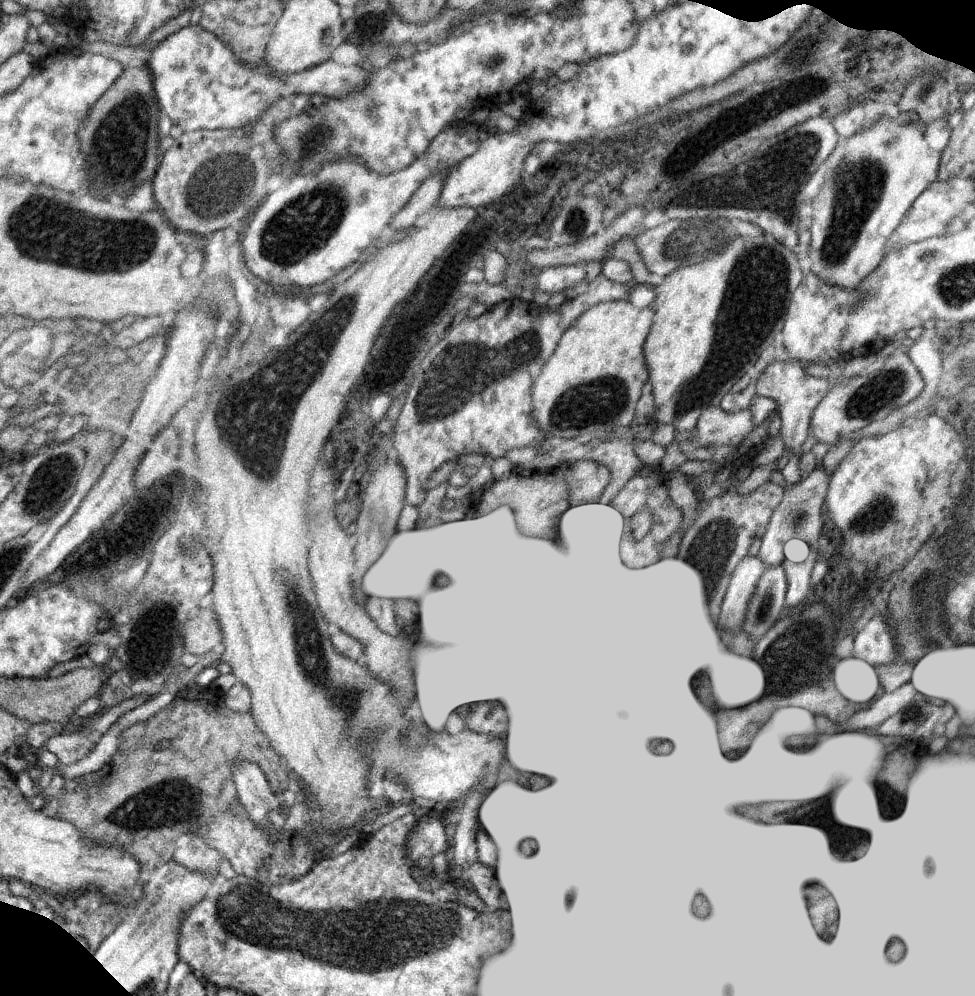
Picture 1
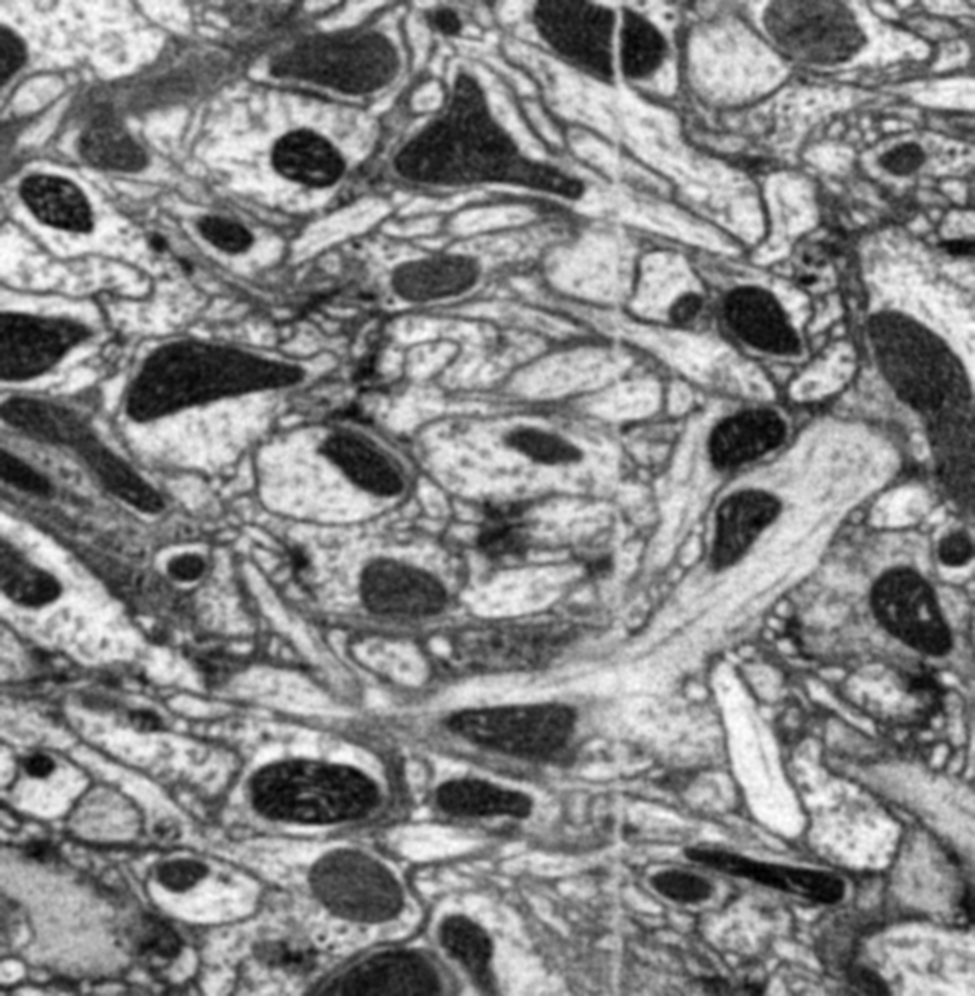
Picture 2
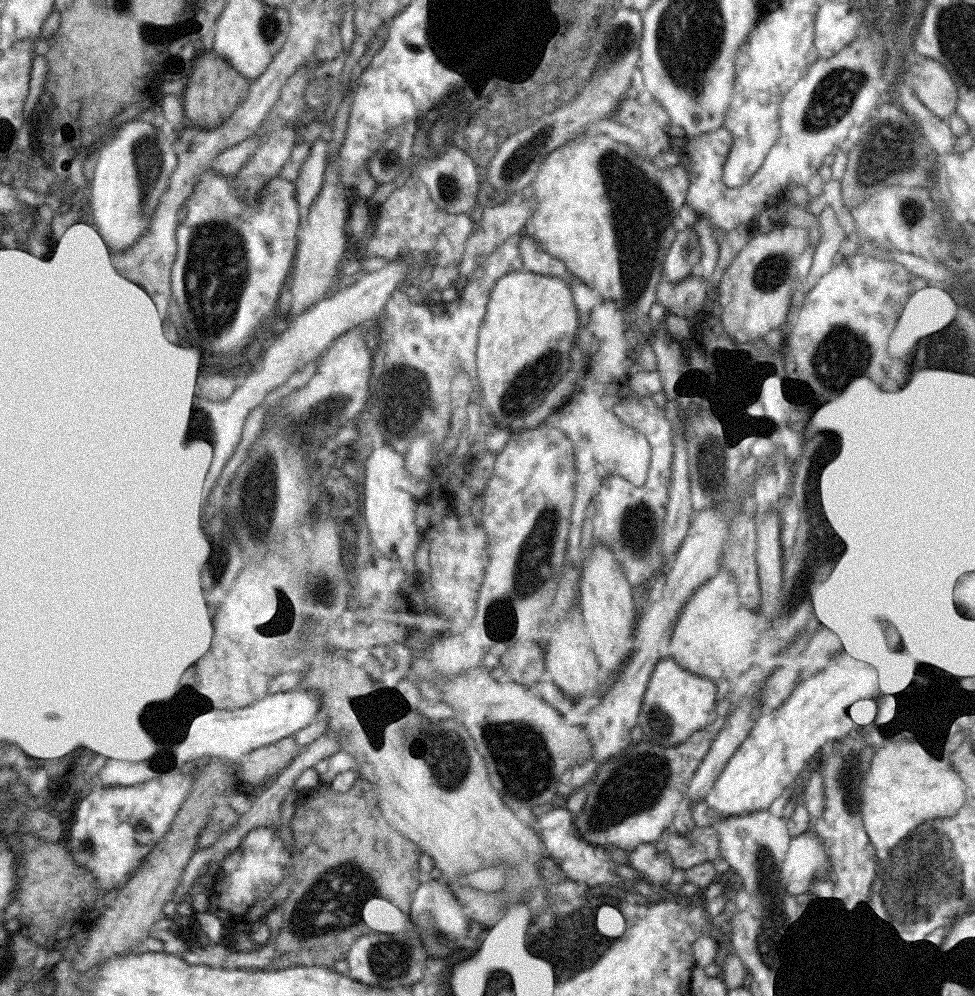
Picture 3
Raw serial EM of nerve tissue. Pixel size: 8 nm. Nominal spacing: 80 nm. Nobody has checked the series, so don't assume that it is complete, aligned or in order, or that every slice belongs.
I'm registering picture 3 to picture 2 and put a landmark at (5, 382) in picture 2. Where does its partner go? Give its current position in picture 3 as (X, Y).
(656, 31)

